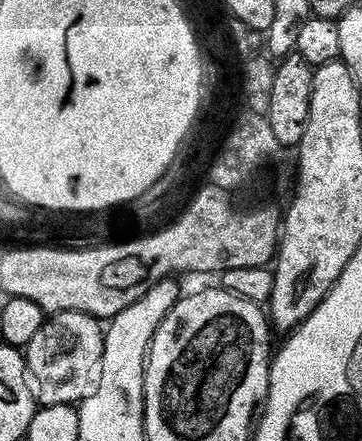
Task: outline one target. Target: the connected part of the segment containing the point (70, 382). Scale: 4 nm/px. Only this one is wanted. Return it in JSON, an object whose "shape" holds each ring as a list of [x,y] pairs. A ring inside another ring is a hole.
{"shape":[[[60,311],[45,319],[26,349],[26,375],[37,405],[76,406],[98,390],[98,381],[102,379],[104,329],[97,317],[82,311]]]}

